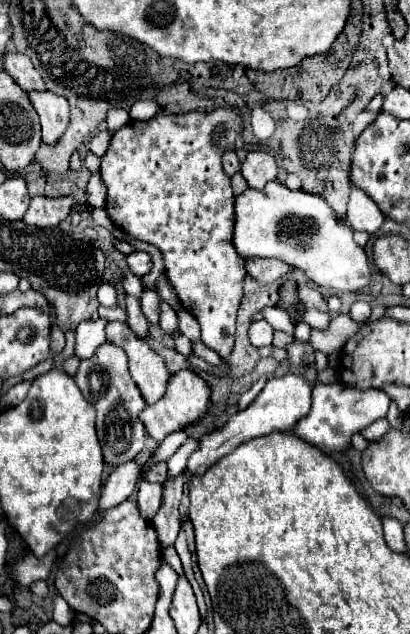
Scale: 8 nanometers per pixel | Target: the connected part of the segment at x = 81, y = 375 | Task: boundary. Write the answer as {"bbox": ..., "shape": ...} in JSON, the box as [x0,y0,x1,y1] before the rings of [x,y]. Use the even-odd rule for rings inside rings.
{"bbox":[74,343,146,467],"shape":[[[104,343],[94,357],[84,359],[80,363],[80,369],[74,377],[76,385],[80,387],[82,395],[94,405],[98,417],[96,417],[96,431],[98,439],[102,445],[104,453],[104,463],[108,467],[118,467],[130,459],[134,459],[142,447],[144,447],[144,437],[146,429],[138,419],[138,413],[144,409],[146,401],[140,395],[134,379],[128,373],[128,359],[122,349]]]}

